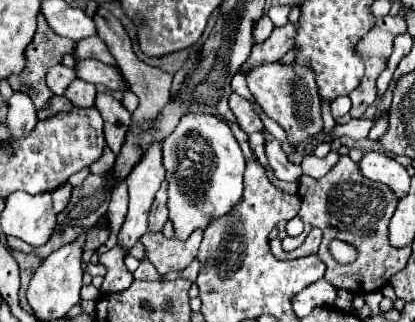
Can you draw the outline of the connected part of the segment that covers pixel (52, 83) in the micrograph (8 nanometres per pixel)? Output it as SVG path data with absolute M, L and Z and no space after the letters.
M55 64L47 70L47 86L57 94L63 96L67 90L67 84L71 84L71 80L75 78L73 68L67 68L63 64Z

